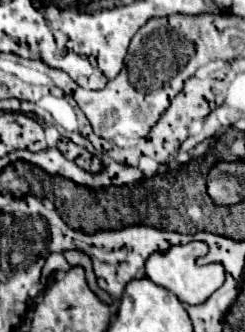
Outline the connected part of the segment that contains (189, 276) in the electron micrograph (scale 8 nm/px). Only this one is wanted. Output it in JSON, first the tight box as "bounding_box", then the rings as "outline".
{"bounding_box":[146,242,224,304],"outline":[[[190,242],[184,246],[172,246],[166,254],[152,254],[146,262],[146,278],[150,278],[154,284],[170,290],[178,296],[184,304],[202,304],[214,290],[218,290],[224,282],[224,268],[220,264],[208,264],[208,266],[196,266],[198,256],[206,256],[208,246],[204,242]]]}

